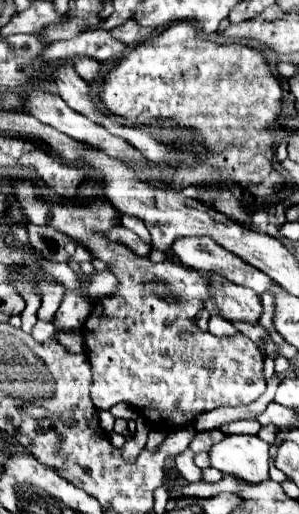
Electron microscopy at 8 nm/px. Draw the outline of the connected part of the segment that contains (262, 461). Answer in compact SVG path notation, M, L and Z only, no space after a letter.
M227 434L211 446L209 466L257 484L269 478L269 446L259 436Z

